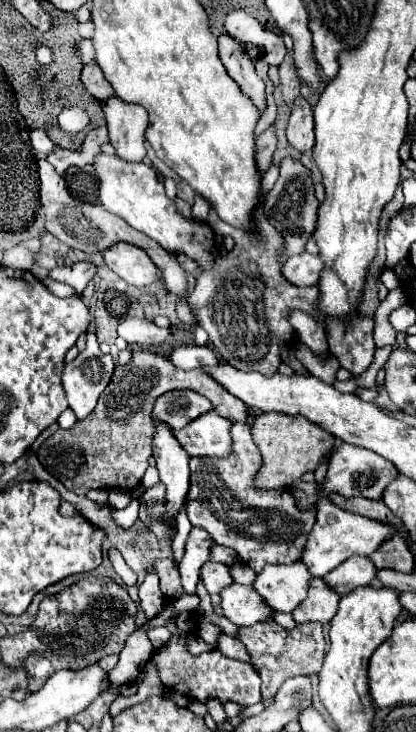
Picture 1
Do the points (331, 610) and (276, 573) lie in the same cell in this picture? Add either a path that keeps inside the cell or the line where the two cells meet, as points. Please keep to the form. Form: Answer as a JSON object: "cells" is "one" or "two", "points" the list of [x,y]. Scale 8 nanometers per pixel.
{"cells":"two","points":[[292,613],[302,601],[306,600],[309,593],[309,582],[314,577]]}

